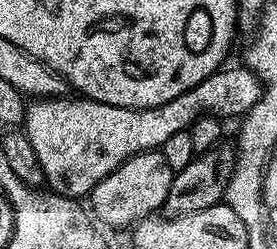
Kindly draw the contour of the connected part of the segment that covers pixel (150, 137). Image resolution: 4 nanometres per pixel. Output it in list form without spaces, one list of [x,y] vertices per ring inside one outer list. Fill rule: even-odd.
[[[244,65],[238,67],[222,66],[211,77],[195,85],[187,93],[154,107],[116,107],[84,97],[58,97],[56,99],[39,99],[30,102],[25,108],[23,130],[39,157],[39,165],[45,174],[45,183],[50,192],[65,196],[66,199],[80,200],[88,196],[107,173],[114,171],[123,161],[135,157],[140,151],[156,151],[175,133],[188,131],[190,125],[201,115],[215,115],[228,121],[232,115],[244,117],[253,108],[261,96],[261,79],[254,71]]]

